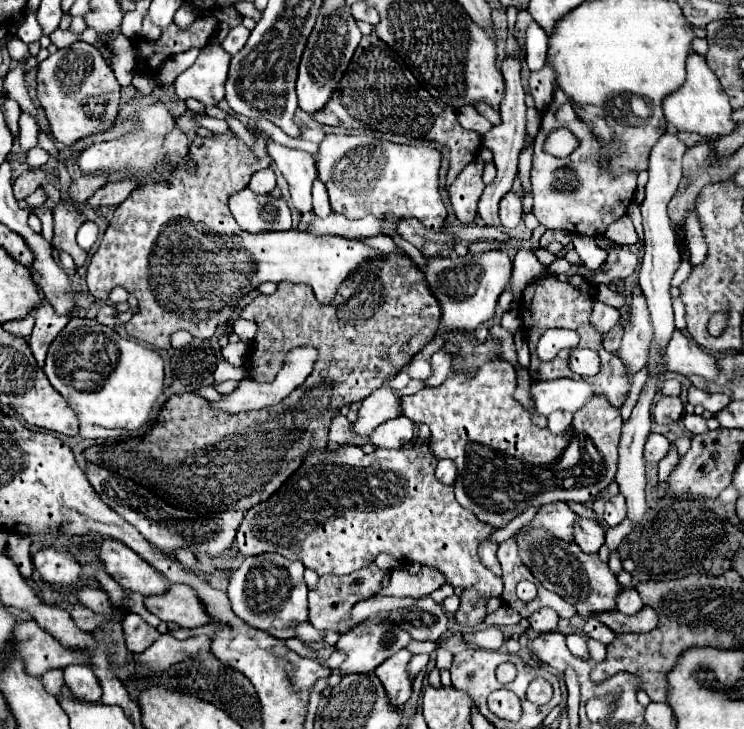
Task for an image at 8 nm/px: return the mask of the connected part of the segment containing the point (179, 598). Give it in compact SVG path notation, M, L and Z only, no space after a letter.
M171 584L169 590L161 596L147 596L145 608L163 622L173 622L181 628L197 628L209 624L209 616L201 600L185 584Z

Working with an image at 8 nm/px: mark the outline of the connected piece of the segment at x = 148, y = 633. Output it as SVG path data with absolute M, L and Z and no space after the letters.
M131 612L125 616L121 628L123 628L123 636L125 636L125 646L133 654L145 652L161 636L157 632L157 628L149 626L141 616L131 614Z

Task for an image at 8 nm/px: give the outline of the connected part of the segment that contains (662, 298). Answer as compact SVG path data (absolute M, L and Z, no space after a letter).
M665 132L653 146L649 156L649 182L645 186L645 200L641 202L643 212L643 228L645 228L645 248L643 248L643 262L639 270L639 286L647 298L649 312L651 312L651 324L653 324L653 342L651 342L651 354L649 360L659 354L659 348L671 338L675 324L673 324L673 308L671 308L671 278L675 270L679 268L679 246L675 240L675 230L669 224L667 216L667 204L671 196L677 190L677 184L683 176L681 160L687 152L687 146L677 138L675 132Z

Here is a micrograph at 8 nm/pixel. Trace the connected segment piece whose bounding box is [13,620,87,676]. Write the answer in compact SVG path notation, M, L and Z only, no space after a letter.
M33 620L19 622L13 628L13 650L23 658L25 670L31 676L43 676L51 668L65 668L67 664L85 664L85 652L65 650L53 636L49 636Z

